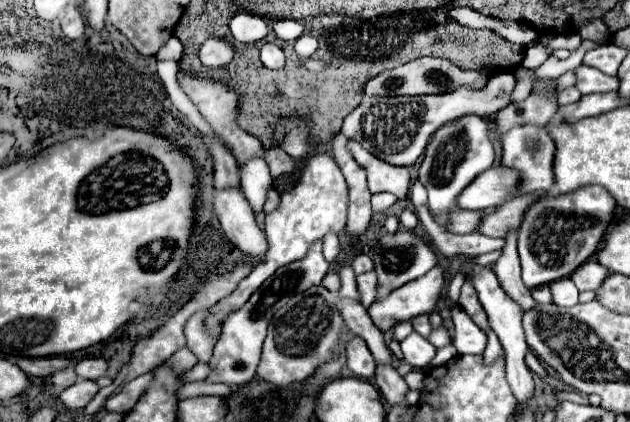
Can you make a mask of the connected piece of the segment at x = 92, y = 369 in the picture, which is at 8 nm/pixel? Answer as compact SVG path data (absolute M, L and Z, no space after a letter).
M84 359L76 365L78 379L92 379L96 381L106 373L106 361L104 359Z

